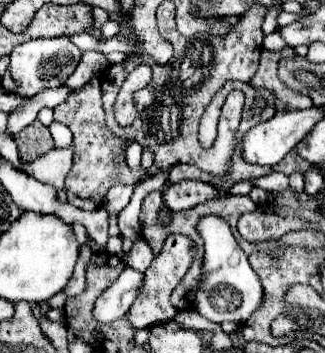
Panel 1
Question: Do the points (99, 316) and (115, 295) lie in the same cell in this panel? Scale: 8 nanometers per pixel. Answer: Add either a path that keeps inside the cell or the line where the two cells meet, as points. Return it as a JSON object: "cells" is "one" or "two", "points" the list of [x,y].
{"cells":"one","points":[[109,306]]}

